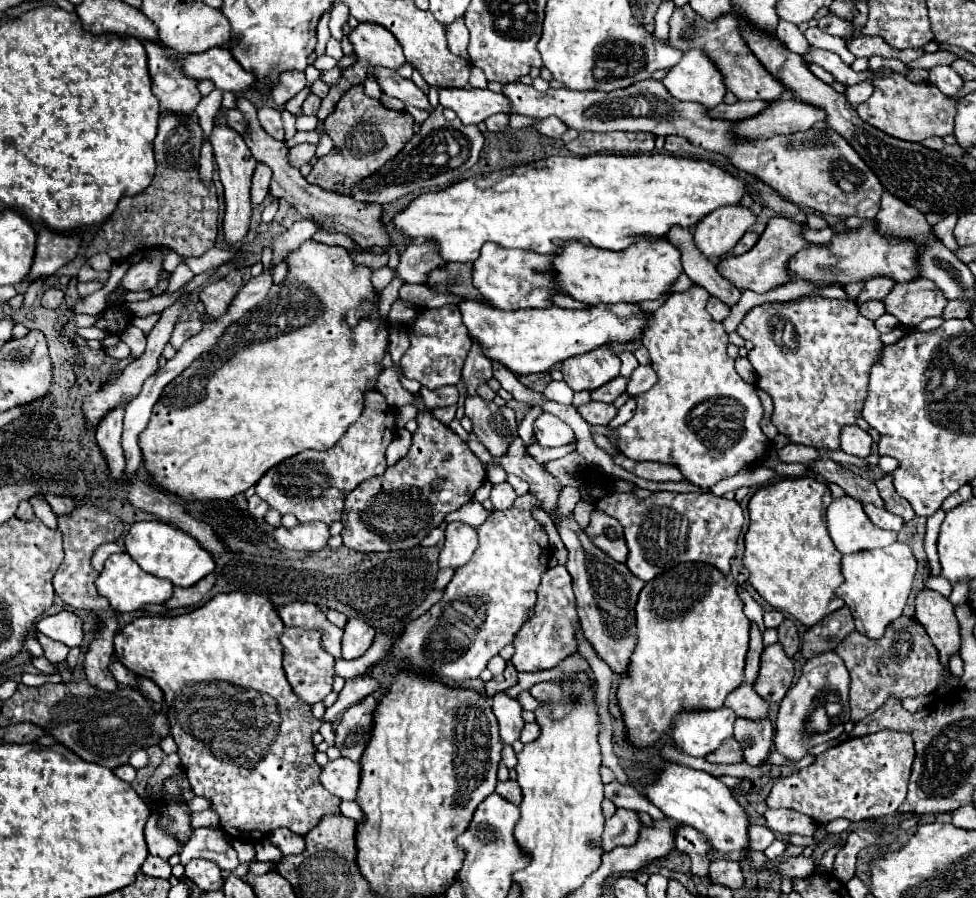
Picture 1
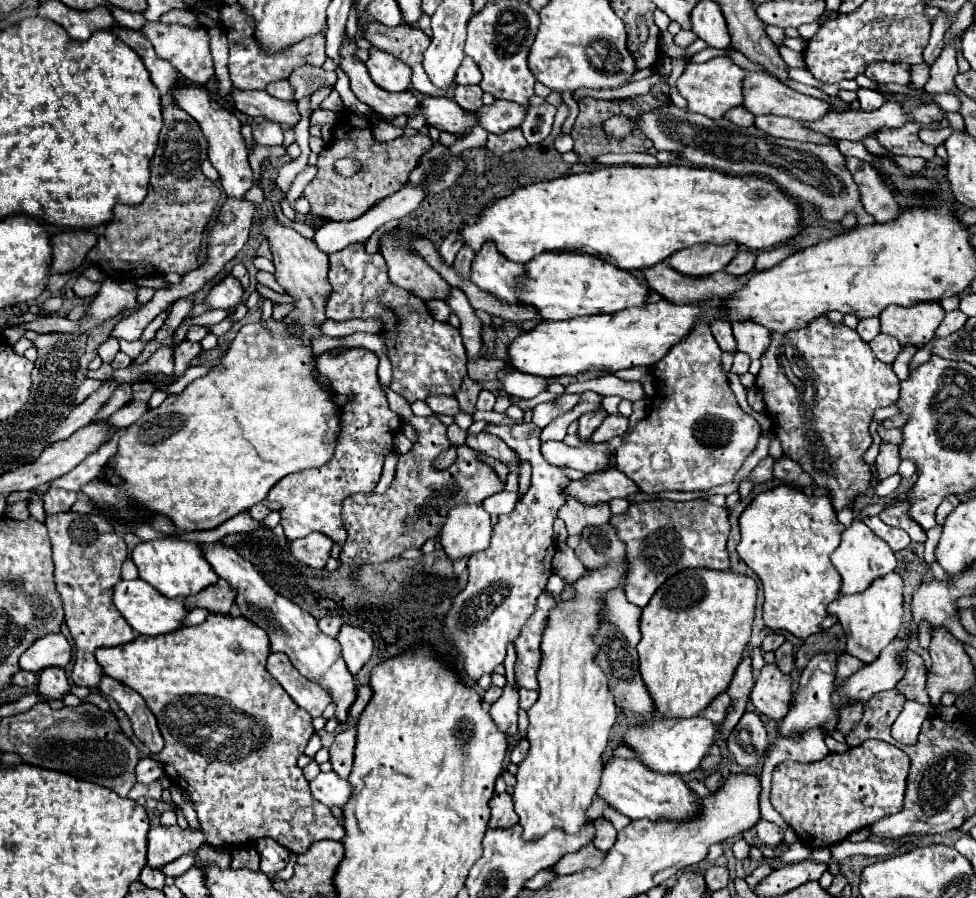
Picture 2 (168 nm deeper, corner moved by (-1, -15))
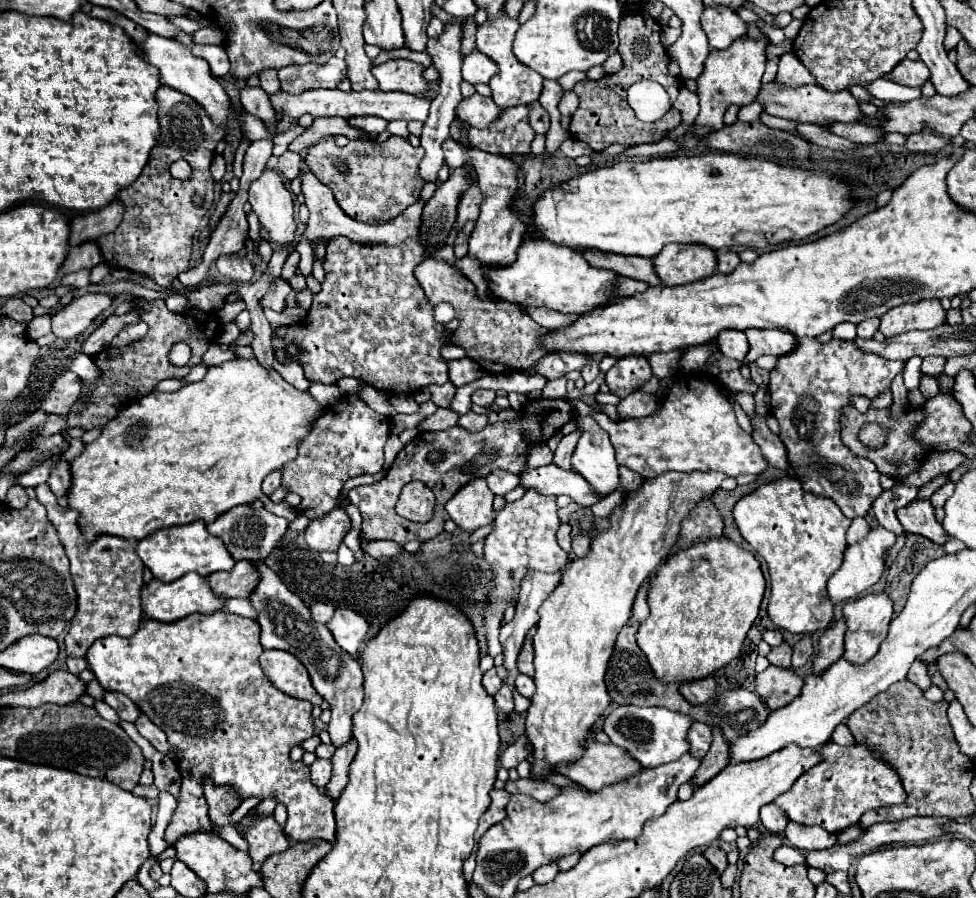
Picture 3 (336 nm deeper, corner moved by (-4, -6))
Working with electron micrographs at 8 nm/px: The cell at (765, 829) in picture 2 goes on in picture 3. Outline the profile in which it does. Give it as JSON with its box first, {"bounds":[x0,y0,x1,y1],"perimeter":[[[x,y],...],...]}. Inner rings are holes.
{"bounds":[761,805,789,835],"perimeter":[[[765,805],[763,809],[761,809],[761,823],[763,823],[763,827],[769,831],[769,833],[773,833],[773,835],[781,835],[783,833],[783,829],[785,829],[785,825],[789,823],[789,819],[787,819],[787,815],[777,807],[777,805]]]}

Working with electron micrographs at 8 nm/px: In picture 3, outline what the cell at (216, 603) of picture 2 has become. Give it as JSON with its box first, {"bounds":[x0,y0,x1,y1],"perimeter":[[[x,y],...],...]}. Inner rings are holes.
{"bounds":[205,561,259,597],"perimeter":[[[237,561],[231,571],[219,571],[205,577],[211,591],[223,597],[249,597],[259,581],[259,573],[251,561]]]}

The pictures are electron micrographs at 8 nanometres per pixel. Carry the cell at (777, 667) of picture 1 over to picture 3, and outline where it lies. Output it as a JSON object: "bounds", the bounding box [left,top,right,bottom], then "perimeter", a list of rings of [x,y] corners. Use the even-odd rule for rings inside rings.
{"bounds":[755,665,803,709],"perimeter":[[[769,665],[755,677],[755,693],[767,703],[769,709],[781,709],[789,705],[803,687],[803,679],[793,669],[781,669]]]}

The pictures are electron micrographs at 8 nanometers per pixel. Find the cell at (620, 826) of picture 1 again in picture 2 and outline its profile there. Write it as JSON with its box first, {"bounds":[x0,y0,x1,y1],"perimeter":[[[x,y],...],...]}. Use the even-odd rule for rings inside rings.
{"bounds":[554,844,604,876],"perimeter":[[[588,844],[586,848],[582,848],[582,852],[576,852],[568,858],[562,858],[556,868],[554,868],[554,874],[560,874],[560,876],[566,876],[566,874],[574,874],[578,870],[584,870],[584,868],[596,868],[600,866],[604,858],[604,852],[596,850],[594,844]]]}

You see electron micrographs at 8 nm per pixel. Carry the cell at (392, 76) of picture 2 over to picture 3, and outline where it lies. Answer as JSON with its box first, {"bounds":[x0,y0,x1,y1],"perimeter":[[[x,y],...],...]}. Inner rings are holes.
{"bounds":[373,59,427,95],"perimeter":[[[391,59],[373,67],[373,77],[381,91],[403,91],[419,95],[427,91],[427,81],[423,79],[423,65],[409,59]]]}

